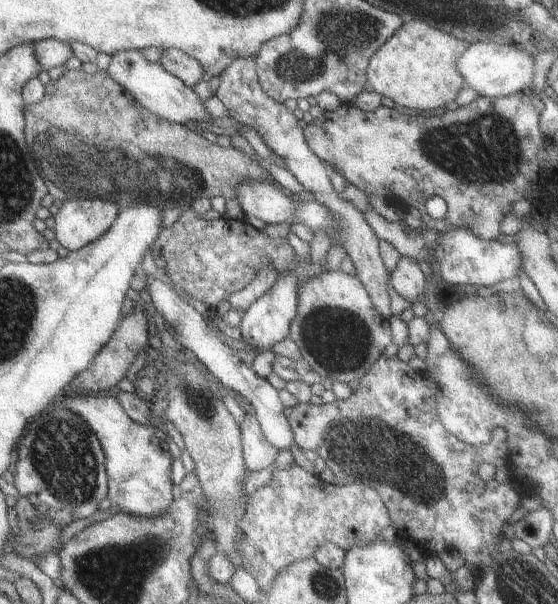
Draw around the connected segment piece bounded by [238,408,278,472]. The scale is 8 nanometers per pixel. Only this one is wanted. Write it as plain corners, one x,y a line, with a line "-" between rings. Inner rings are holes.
245,409
243,420
238,424
243,464
249,472
257,472
272,466
278,450
262,438
259,424
250,410

